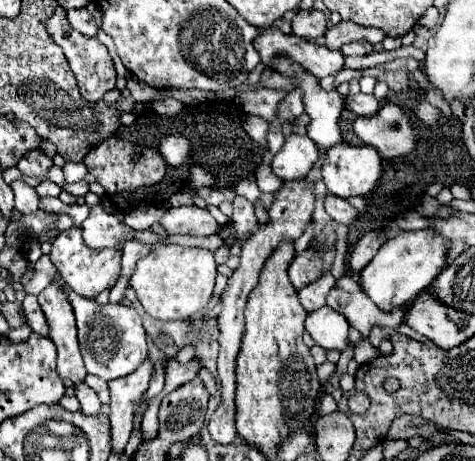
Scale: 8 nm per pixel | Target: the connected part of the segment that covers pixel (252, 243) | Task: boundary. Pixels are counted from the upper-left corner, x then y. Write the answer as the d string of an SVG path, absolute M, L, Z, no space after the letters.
M287 181L283 183L281 191L275 193L275 201L269 209L269 223L261 225L241 247L239 253L239 267L233 271L233 275L229 277L229 283L223 291L223 311L219 315L219 357L217 357L217 371L219 371L219 381L221 381L221 403L217 407L217 411L211 415L207 429L211 433L211 437L221 443L221 445L229 445L235 441L237 429L235 429L235 363L237 363L237 355L241 349L241 339L243 339L243 331L245 331L245 303L249 293L253 291L253 287L259 283L259 275L261 269L265 265L265 261L273 255L273 251L289 241L295 243L311 225L311 215L313 215L313 187L307 181Z

